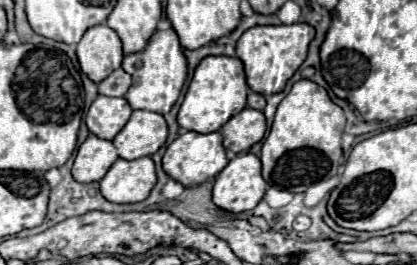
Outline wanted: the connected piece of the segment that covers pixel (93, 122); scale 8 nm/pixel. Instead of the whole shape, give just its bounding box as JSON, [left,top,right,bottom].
[86,94,132,140]

